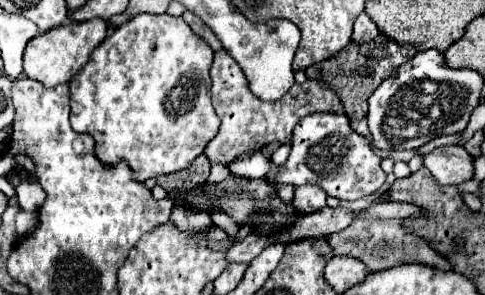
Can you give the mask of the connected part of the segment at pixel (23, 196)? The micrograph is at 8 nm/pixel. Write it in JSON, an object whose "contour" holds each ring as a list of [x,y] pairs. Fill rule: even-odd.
{"contour":[[[25,179],[17,185],[17,199],[21,211],[37,211],[45,201],[45,191],[35,179]]]}

